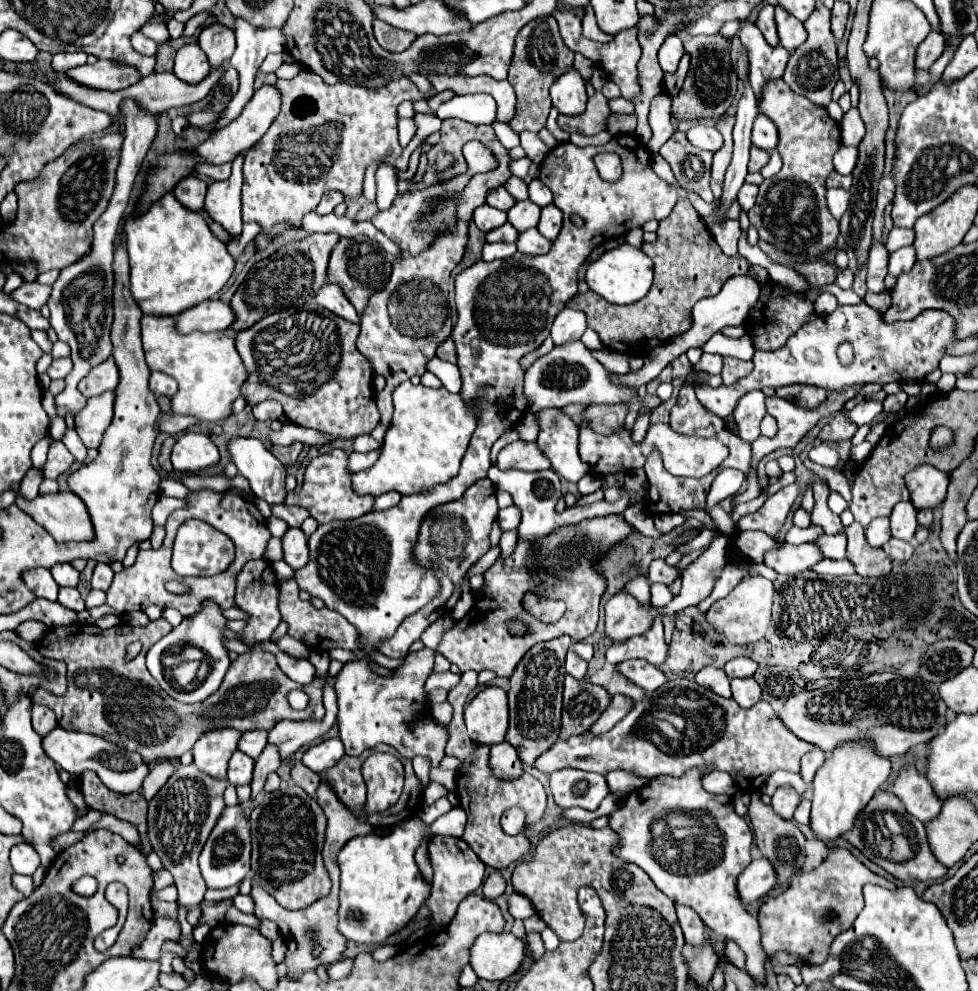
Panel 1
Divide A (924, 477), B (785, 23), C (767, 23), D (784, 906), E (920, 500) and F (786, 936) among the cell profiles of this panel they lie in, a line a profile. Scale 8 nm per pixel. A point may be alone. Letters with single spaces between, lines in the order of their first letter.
A E
B
C
D F

